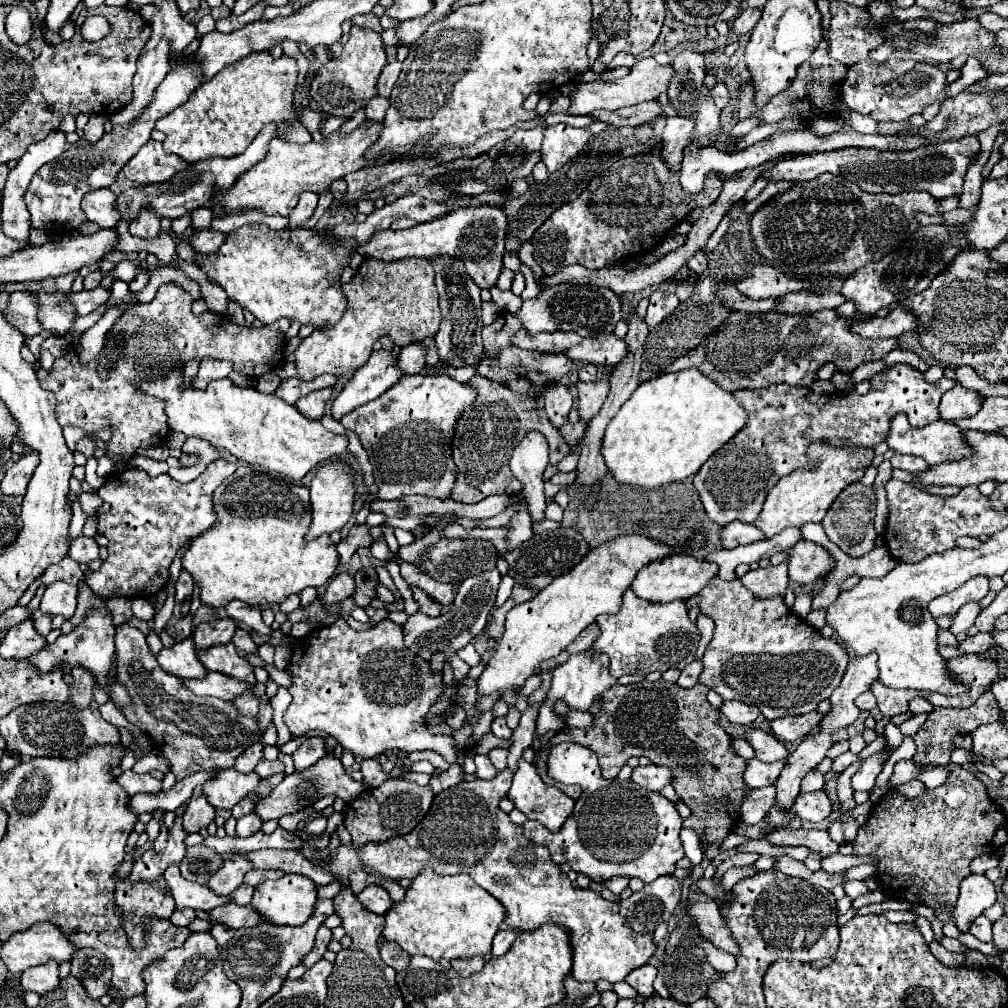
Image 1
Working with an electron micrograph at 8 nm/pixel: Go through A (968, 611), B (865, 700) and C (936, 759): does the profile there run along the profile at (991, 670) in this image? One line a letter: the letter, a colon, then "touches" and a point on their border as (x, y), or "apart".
A: apart
B: apart
C: touches (963, 707)

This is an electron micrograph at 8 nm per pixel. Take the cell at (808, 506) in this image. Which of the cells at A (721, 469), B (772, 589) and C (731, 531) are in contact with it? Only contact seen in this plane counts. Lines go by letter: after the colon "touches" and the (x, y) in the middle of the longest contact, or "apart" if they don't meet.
A: touches (833, 447)
B: apart
C: touches (759, 529)

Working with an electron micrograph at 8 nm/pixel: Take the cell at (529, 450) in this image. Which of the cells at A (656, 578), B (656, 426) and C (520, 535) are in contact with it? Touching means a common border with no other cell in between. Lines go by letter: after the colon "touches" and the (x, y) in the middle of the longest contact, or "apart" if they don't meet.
A: apart
B: apart
C: touches (530, 515)

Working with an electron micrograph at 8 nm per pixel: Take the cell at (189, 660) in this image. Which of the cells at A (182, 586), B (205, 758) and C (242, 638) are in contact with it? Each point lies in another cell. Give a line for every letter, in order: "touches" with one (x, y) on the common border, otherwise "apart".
A: apart
B: touches (164, 669)
C: apart

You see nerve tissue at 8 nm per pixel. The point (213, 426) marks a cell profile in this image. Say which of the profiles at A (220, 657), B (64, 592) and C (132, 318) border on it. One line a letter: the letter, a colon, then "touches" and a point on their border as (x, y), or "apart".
A: apart
B: apart
C: touches (158, 397)

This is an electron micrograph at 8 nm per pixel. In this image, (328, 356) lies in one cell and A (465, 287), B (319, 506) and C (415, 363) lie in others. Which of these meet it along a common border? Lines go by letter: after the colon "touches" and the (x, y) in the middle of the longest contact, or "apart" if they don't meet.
A: touches (438, 295)
B: apart
C: touches (410, 343)

